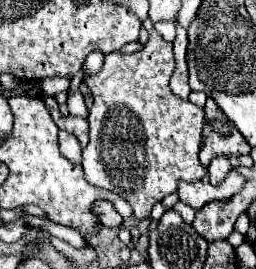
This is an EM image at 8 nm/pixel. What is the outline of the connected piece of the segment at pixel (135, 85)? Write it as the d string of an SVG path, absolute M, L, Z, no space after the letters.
M156 30L150 32L148 44L134 52L122 54L112 52L104 58L104 66L100 72L86 76L84 84L90 88L94 96L94 106L90 108L90 142L82 152L82 168L84 178L98 188L110 190L124 198L138 220L150 216L156 202L164 196L178 190L178 182L198 182L208 170L200 166L198 150L202 142L202 126L204 126L204 110L196 104L182 100L176 96L168 82L174 70L174 54L172 42L166 42Z

